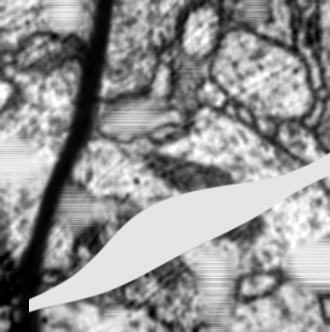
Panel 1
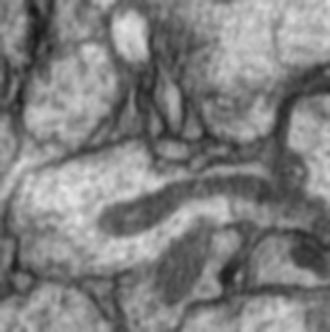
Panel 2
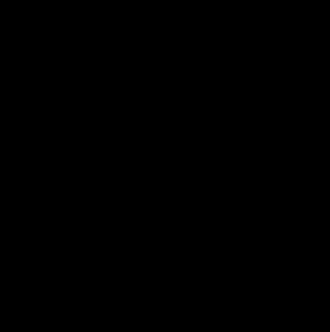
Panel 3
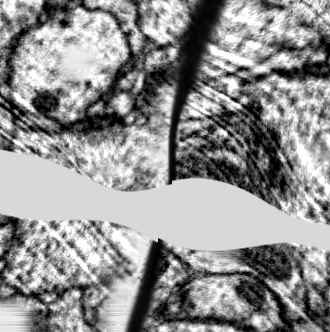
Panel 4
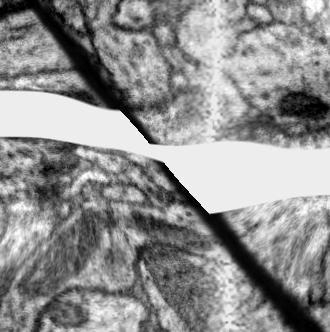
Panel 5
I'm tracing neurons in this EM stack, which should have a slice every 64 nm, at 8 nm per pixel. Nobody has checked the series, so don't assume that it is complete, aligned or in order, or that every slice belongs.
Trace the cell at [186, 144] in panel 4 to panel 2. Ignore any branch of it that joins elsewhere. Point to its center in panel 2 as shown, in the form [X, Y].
[197, 161]

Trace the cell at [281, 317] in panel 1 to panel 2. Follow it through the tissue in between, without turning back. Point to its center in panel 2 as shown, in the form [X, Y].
[59, 325]

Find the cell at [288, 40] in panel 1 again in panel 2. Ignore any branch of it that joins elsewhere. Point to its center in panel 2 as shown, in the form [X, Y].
[66, 5]

